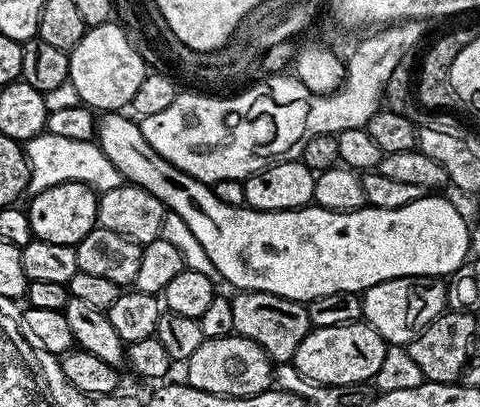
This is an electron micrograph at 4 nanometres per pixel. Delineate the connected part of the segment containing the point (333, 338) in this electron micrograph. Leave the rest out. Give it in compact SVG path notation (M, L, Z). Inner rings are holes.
M365 323L311 328L300 347L296 347L292 364L301 377L308 378L316 385L360 385L373 382L376 371L380 371L380 362L384 359L386 347L381 335Z

